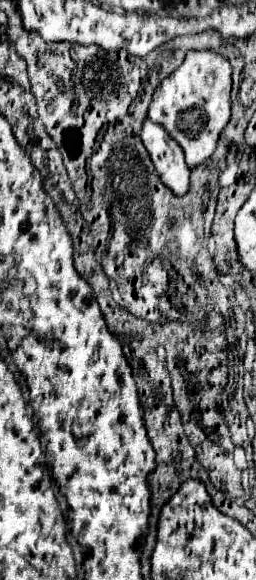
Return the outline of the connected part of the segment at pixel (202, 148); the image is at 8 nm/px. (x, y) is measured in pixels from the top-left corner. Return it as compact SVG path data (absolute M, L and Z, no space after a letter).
M190 50L180 68L176 68L160 90L154 92L148 118L166 128L166 132L182 146L190 168L206 162L218 142L222 128L230 120L230 90L232 66L226 56L212 50Z

